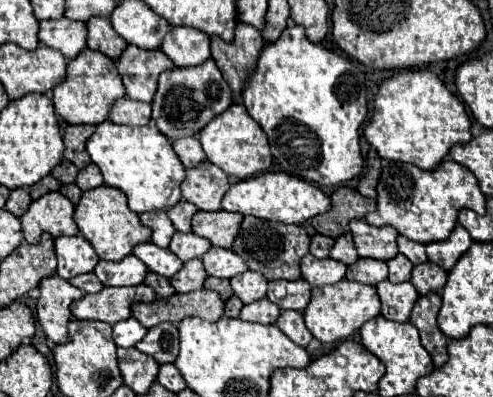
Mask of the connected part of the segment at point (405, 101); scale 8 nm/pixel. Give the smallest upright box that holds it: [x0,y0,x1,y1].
[365,70,471,170]

